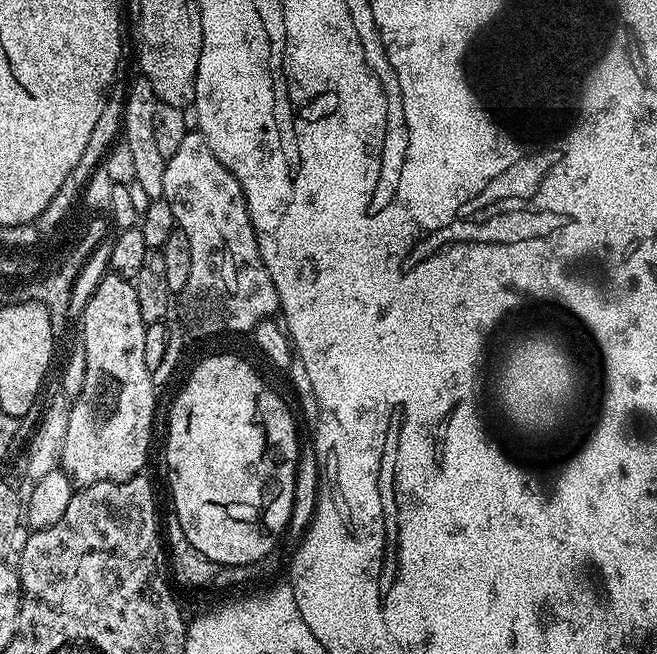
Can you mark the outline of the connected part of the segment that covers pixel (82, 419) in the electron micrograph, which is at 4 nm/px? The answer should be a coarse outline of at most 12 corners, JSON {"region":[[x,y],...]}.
{"region":[[136,285],[82,315],[86,382],[59,467],[77,489],[145,471],[157,385]]}

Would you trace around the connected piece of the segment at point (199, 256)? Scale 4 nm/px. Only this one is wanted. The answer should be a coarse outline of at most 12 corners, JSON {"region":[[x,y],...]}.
{"region":[[189,130],[162,199],[190,238],[196,336],[275,317],[242,186]]}

